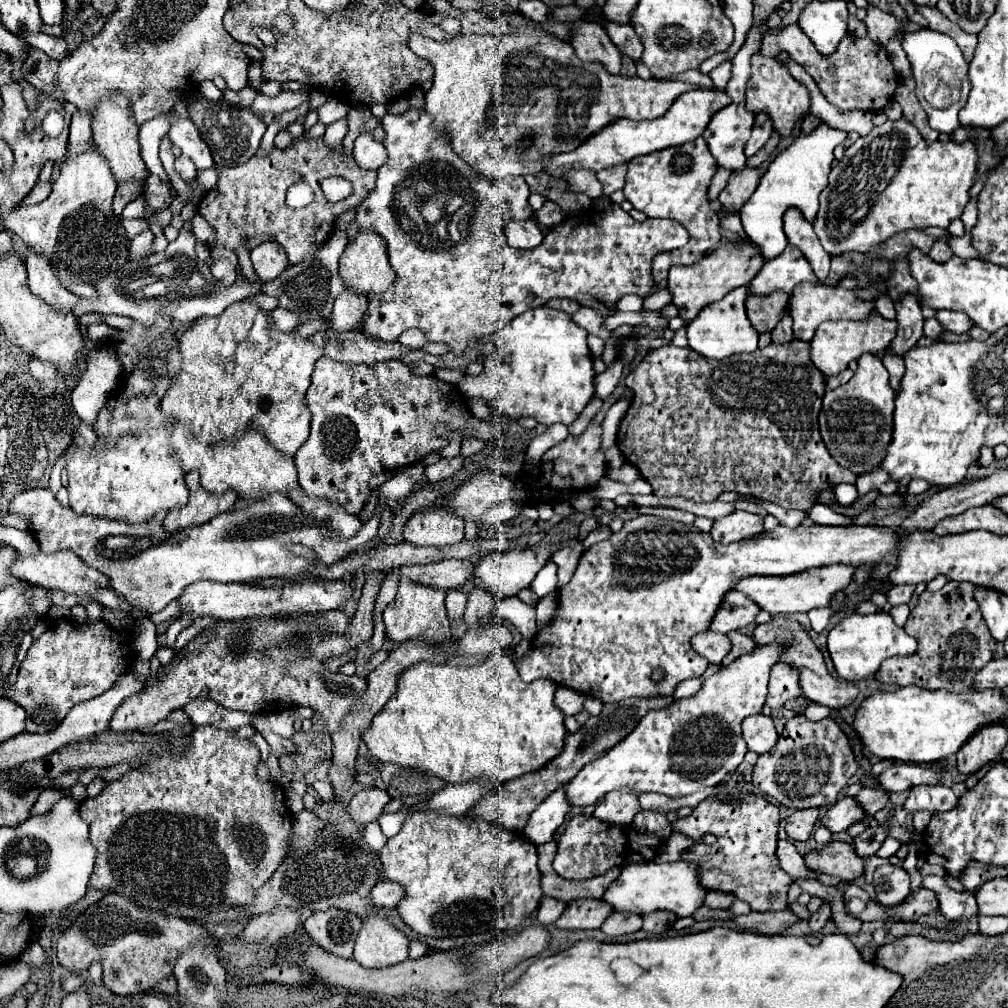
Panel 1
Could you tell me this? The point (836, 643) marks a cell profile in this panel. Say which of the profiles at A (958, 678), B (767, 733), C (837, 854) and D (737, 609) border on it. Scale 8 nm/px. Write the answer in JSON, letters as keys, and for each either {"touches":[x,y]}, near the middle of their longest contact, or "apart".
{"A":{"touches":[900,655]},"B":"apart","C":"apart","D":"apart"}

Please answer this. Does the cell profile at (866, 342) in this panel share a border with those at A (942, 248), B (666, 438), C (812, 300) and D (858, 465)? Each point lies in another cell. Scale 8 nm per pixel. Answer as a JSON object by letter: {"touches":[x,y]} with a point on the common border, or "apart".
{"A":"apart","B":{"touches":[815,364]},"C":{"touches":[840,320]},"D":{"touches":[868,353]}}

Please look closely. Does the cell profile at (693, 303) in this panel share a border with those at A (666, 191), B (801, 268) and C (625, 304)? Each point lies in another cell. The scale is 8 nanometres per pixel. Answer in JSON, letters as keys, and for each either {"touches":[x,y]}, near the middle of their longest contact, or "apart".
{"A":{"touches":[683,265]},"B":{"touches":[757,272]},"C":"apart"}

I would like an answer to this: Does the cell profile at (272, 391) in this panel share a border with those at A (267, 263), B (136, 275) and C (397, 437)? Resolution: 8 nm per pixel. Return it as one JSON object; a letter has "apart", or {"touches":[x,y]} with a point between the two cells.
{"A":"apart","B":{"touches":[217,314]},"C":{"touches":[307,405]}}

